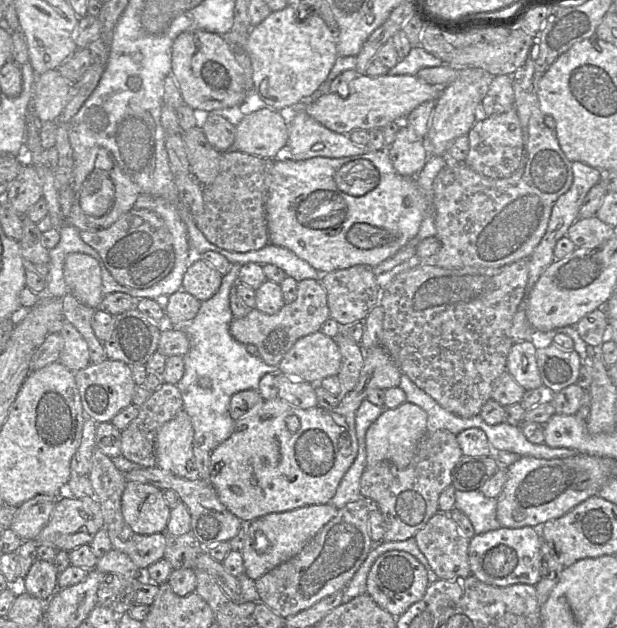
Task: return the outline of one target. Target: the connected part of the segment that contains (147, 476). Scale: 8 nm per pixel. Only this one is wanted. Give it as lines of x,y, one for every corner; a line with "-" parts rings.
158,467
134,469
125,473
125,478
127,482
151,484
163,491
167,489
175,491
190,513
190,532
204,548
209,548
215,543
230,542
244,524
220,502
215,489
208,480
187,480

